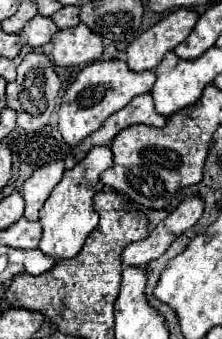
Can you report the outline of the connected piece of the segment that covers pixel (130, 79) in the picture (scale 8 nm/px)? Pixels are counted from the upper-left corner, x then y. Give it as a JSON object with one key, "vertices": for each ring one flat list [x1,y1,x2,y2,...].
{"vertices":[[119,59,93,61,87,67,83,67,61,99,59,131,65,139,65,143,75,147,89,133,97,131,111,113,123,109,133,97,149,93,153,83,155,83,153,71,131,71,127,67,127,63,119,61]]}

